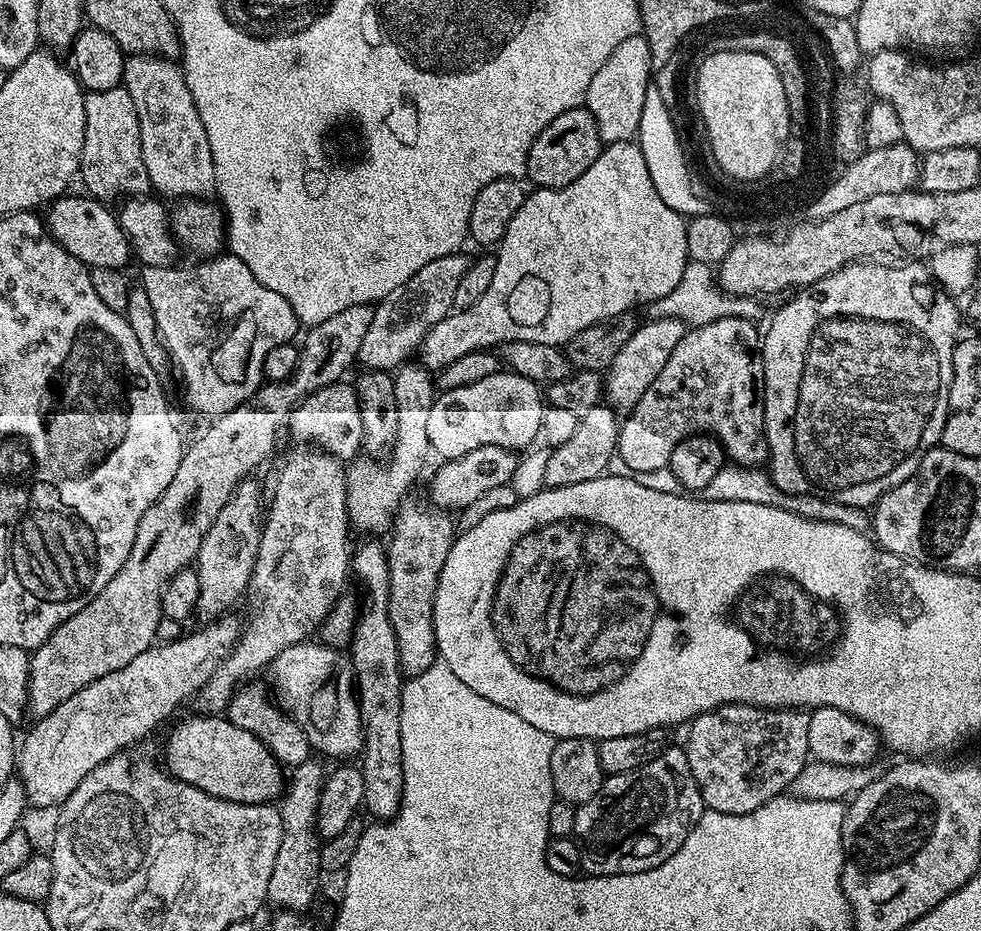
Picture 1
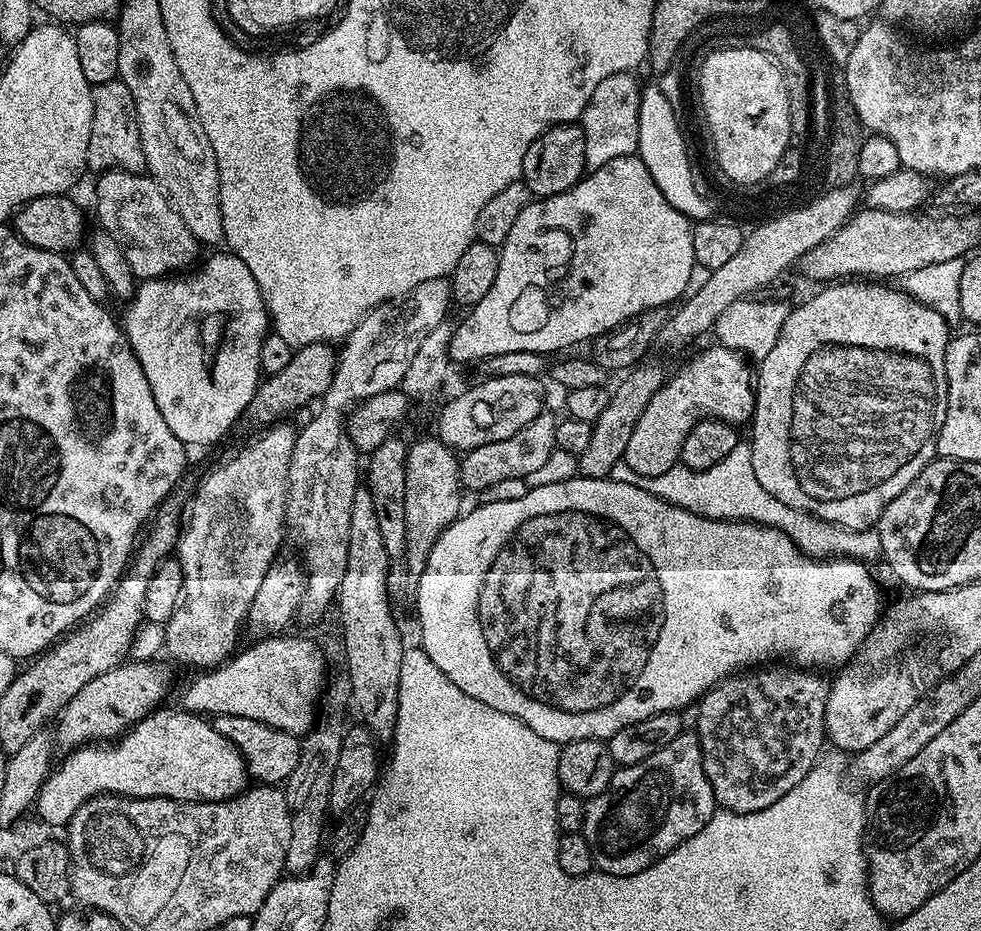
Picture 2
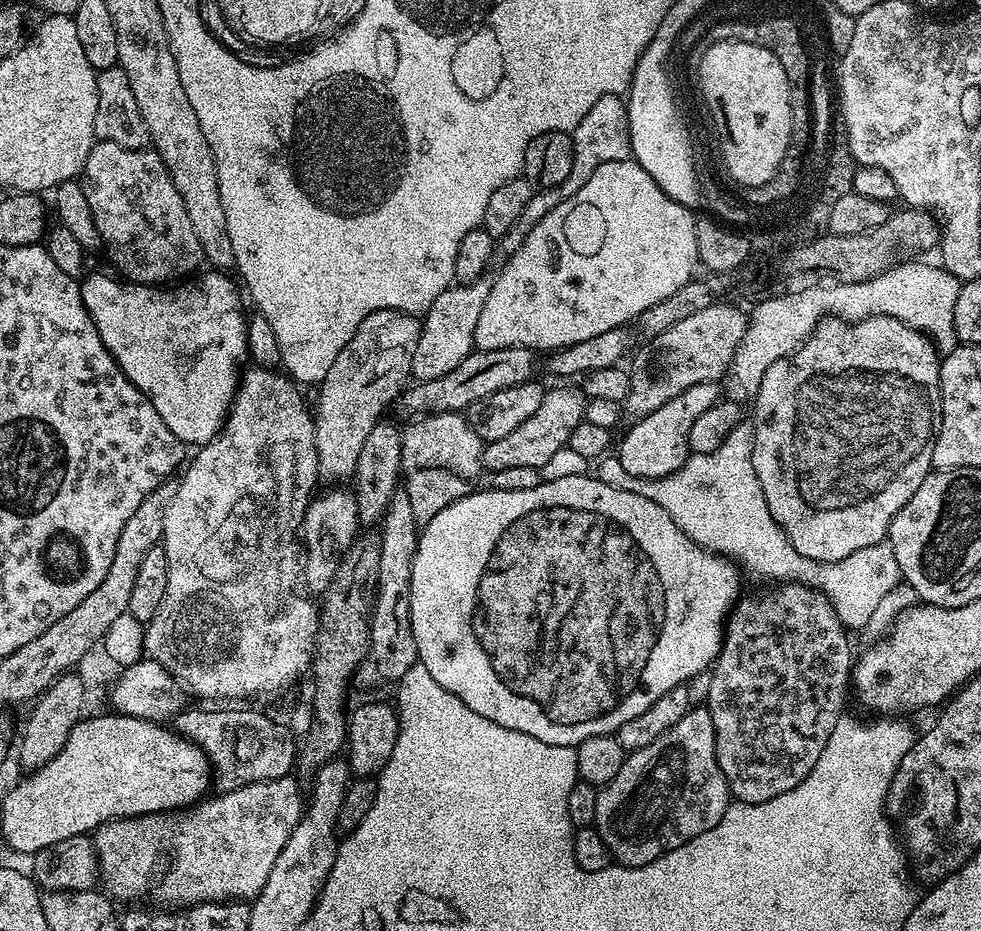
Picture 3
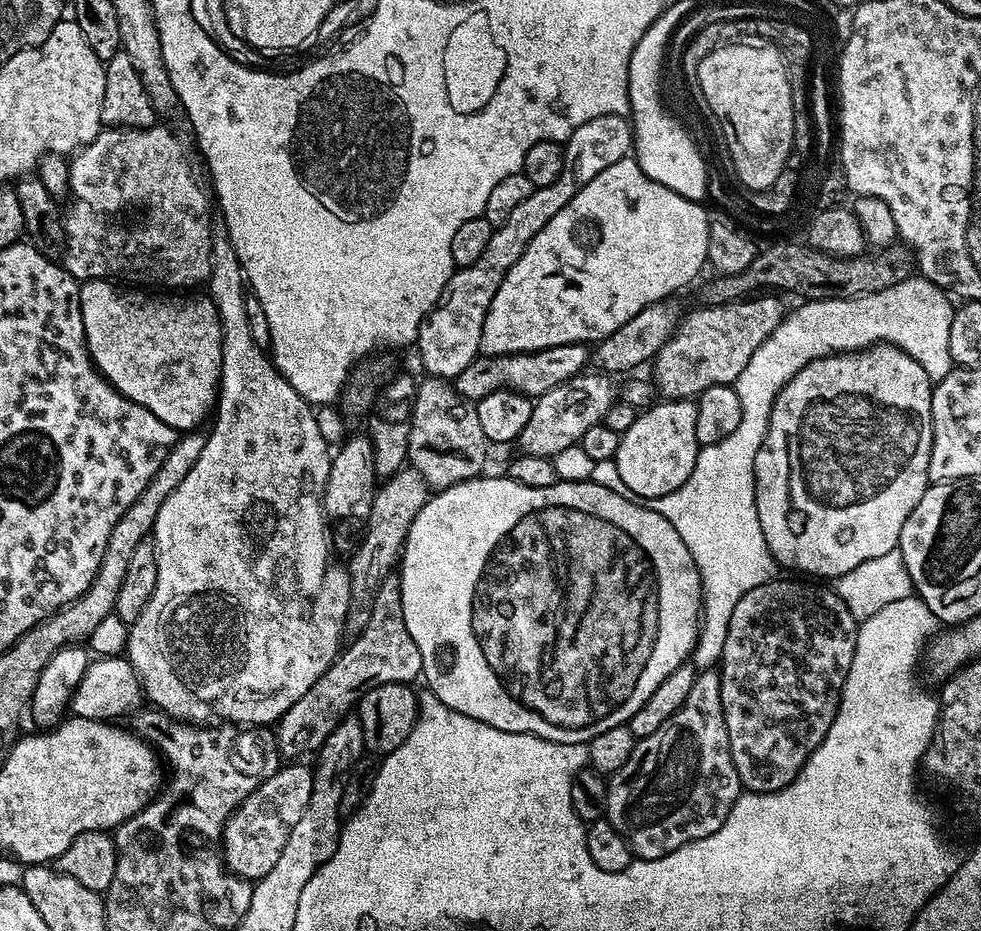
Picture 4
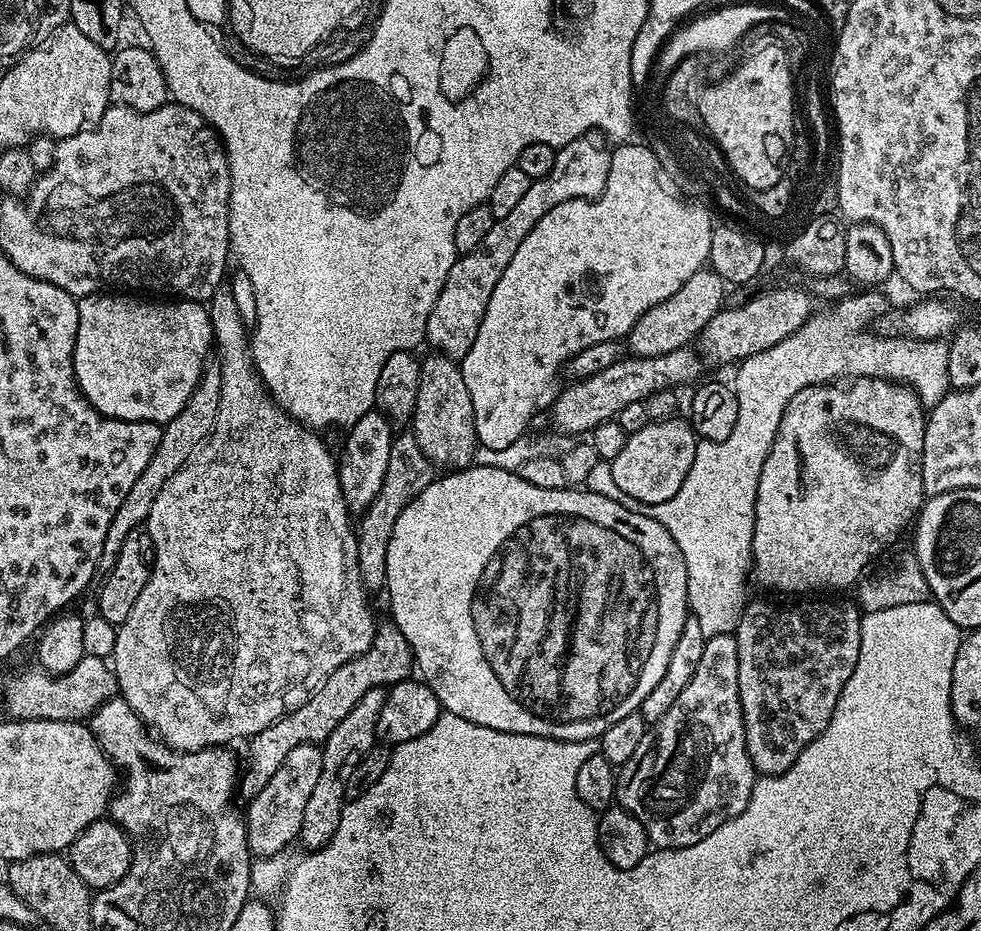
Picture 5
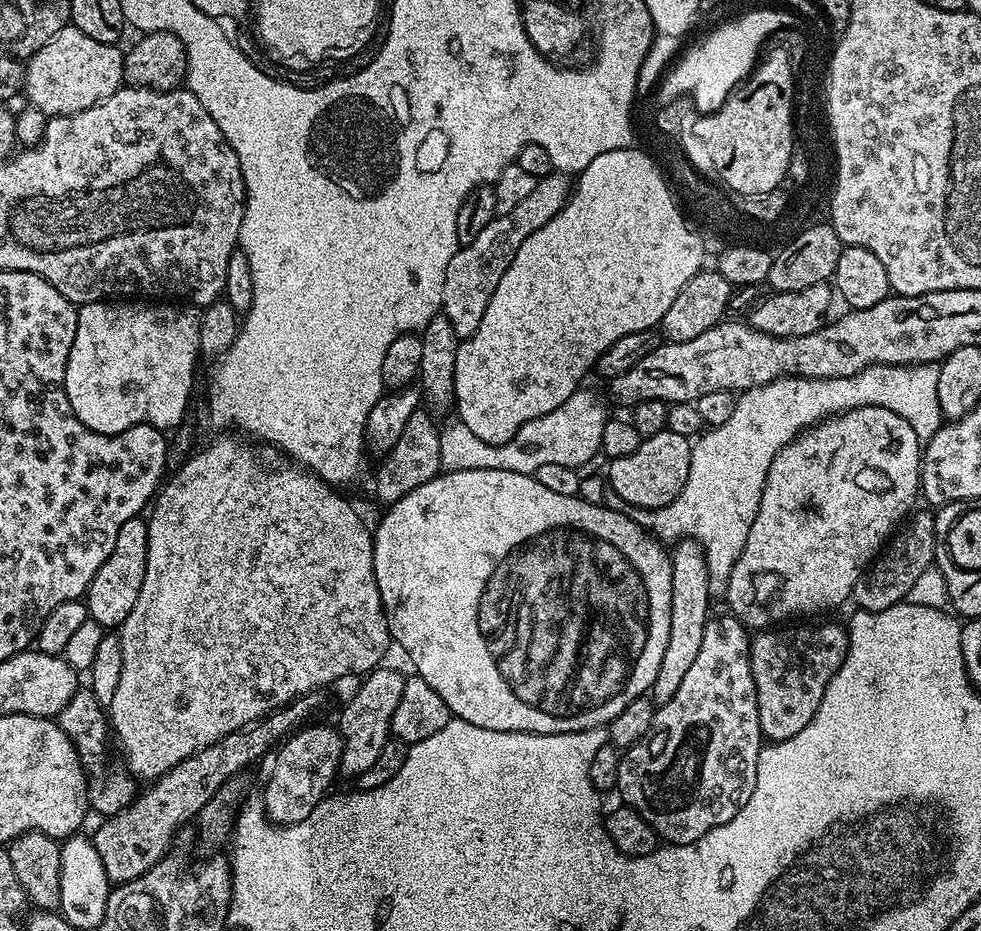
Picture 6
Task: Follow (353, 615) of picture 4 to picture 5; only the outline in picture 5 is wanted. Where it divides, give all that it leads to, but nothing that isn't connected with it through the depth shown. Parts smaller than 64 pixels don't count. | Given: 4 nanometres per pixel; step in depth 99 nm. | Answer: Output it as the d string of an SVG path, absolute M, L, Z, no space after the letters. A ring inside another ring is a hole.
M405 434L397 435L392 442L390 462L387 463L386 476L382 481L382 488L377 497L358 520L358 535L354 562L358 567L358 576L369 593L383 589L388 583L386 578L386 550L390 546L390 534L394 534L394 522L398 522L398 514L410 506L430 486L434 479L434 465L430 458L422 452L415 436ZM357 558L357 560L356 560ZM360 566L360 568L359 568Z

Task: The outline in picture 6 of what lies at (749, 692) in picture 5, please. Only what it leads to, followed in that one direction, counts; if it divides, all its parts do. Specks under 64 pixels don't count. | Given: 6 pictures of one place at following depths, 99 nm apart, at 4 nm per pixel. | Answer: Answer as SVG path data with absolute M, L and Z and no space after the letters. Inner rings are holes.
M812 624L809 628L796 628L793 632L780 632L784 630L760 630L751 637L748 657L754 674L754 690L758 702L758 722L761 733L769 741L794 738L798 730L814 718L820 708L822 694L826 690L828 680L842 666L848 653L849 642L845 625L841 624Z

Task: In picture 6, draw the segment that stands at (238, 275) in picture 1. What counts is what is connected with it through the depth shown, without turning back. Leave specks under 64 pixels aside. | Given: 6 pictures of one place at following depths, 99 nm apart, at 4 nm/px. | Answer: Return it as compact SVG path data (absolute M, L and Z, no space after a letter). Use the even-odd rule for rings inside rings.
M99 300L93 304L79 305L76 314L76 333L74 334L74 346L70 346L70 358L66 362L66 378L64 389L66 398L70 398L70 410L92 432L118 436L122 430L130 430L139 424L149 424L161 430L175 429L183 425L184 411L188 408L188 399L192 396L192 379L196 376L196 360L201 359L199 348L199 324L200 316L191 307L181 306L176 302L105 302Z

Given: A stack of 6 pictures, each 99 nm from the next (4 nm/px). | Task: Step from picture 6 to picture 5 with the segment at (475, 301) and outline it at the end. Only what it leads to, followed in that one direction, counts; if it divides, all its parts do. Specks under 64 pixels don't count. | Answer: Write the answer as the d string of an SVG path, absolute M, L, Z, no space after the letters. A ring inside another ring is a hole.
M581 138L570 142L556 153L554 170L542 178L532 181L530 190L506 218L494 222L490 226L486 238L474 250L457 255L454 266L450 266L450 274L446 278L446 286L442 286L442 294L438 294L438 302L434 302L434 310L428 315L427 343L433 344L435 351L451 360L459 361L474 346L474 338L478 338L478 330L482 326L482 318L486 314L486 306L490 306L490 294L494 294L494 286L506 274L506 266L518 254L518 246L526 242L526 234L538 226L538 221L545 214L550 214L554 206L571 200L595 200L604 192L606 178L610 174L611 151L603 148L596 138Z

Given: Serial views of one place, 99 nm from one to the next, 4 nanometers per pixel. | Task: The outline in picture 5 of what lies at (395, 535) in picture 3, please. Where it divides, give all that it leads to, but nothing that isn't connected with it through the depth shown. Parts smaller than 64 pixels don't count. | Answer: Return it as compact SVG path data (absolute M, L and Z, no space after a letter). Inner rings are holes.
M391 622L381 623L374 634L374 642L361 656L338 666L338 670L334 670L334 674L330 674L330 678L326 678L326 682L322 682L322 686L318 686L318 690L314 690L314 694L310 694L310 698L306 698L298 710L286 714L251 739L248 769L245 772L243 769L238 780L239 795L249 800L261 793L296 746L323 745L330 738L334 726L338 726L338 722L342 722L342 718L346 718L346 714L358 706L358 698L362 698L366 690L384 688L400 680L407 680L413 672L414 653L402 630L398 630L398 626Z

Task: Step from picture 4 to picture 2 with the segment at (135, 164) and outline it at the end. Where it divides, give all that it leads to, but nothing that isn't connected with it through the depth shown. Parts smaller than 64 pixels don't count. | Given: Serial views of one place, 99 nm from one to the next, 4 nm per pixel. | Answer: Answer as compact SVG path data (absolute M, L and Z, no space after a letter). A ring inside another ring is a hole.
M113 170L99 173L95 179L96 216L100 219L97 220L99 227L105 228L116 239L118 246L122 246L122 254L126 254L126 262L130 262L130 270L134 270L137 281L168 278L197 263L198 245L194 234L190 234L186 222L182 222L178 210L174 210L174 206L168 200L168 195L160 189L160 185L151 176L144 172Z

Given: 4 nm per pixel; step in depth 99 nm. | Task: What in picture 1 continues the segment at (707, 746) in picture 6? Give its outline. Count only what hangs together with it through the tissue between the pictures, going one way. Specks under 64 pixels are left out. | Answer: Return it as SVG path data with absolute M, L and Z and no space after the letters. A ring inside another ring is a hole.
M669 746L662 754L645 759L634 770L605 775L604 784L590 802L576 808L572 836L578 846L581 869L589 876L617 876L650 872L677 855L682 842L705 812L704 799L690 774L690 762L683 747Z

